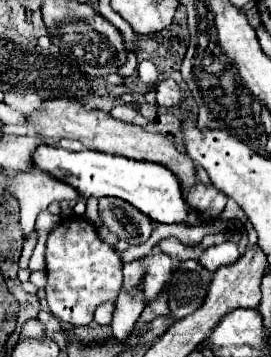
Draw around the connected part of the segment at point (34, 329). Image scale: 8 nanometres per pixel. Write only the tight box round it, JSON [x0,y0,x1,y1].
[20,319,52,341]

